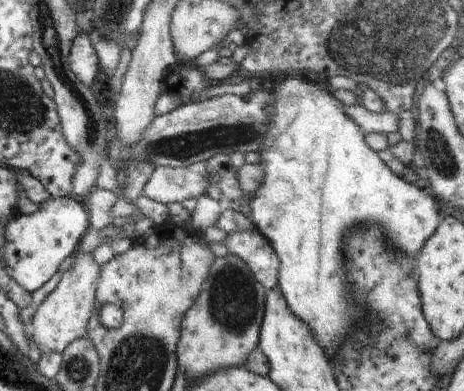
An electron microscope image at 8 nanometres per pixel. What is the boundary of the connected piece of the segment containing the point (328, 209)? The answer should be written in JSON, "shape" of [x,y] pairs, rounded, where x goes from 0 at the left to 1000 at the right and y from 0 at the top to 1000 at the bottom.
{"shape":[[[627,187],[591,212],[582,240],[584,258],[573,274],[584,309],[580,350],[558,379],[563,407],[552,417],[569,450],[543,499],[539,552],[547,581],[601,655],[599,731],[619,780],[668,836],[681,875],[700,898],[737,880],[748,859],[765,852],[756,821],[772,788],[763,780],[759,739],[746,729],[737,611],[769,578],[793,586],[808,573],[828,596],[830,621],[843,619],[843,634],[864,639],[894,668],[916,614],[942,586],[946,519],[912,468],[873,465],[825,417],[815,389],[791,371],[774,317],[741,286],[741,263],[713,233]]]}

